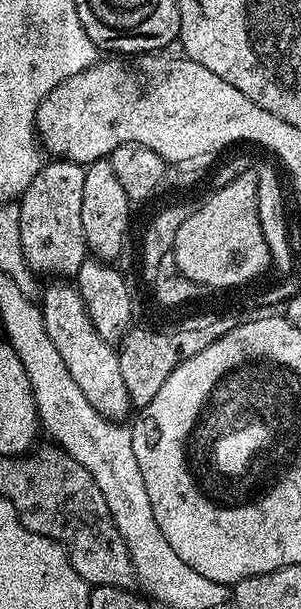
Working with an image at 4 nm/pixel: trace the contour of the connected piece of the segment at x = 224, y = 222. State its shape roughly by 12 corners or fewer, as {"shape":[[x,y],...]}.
{"shape":[[245,168],[175,232],[195,280],[247,279],[267,263],[259,180]]}

